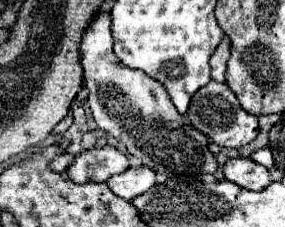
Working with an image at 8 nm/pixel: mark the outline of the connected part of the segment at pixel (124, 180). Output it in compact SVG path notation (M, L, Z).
M143 165L129 167L125 173L113 175L107 181L107 185L111 187L111 191L115 195L131 201L155 185L155 171L149 167L143 167Z

